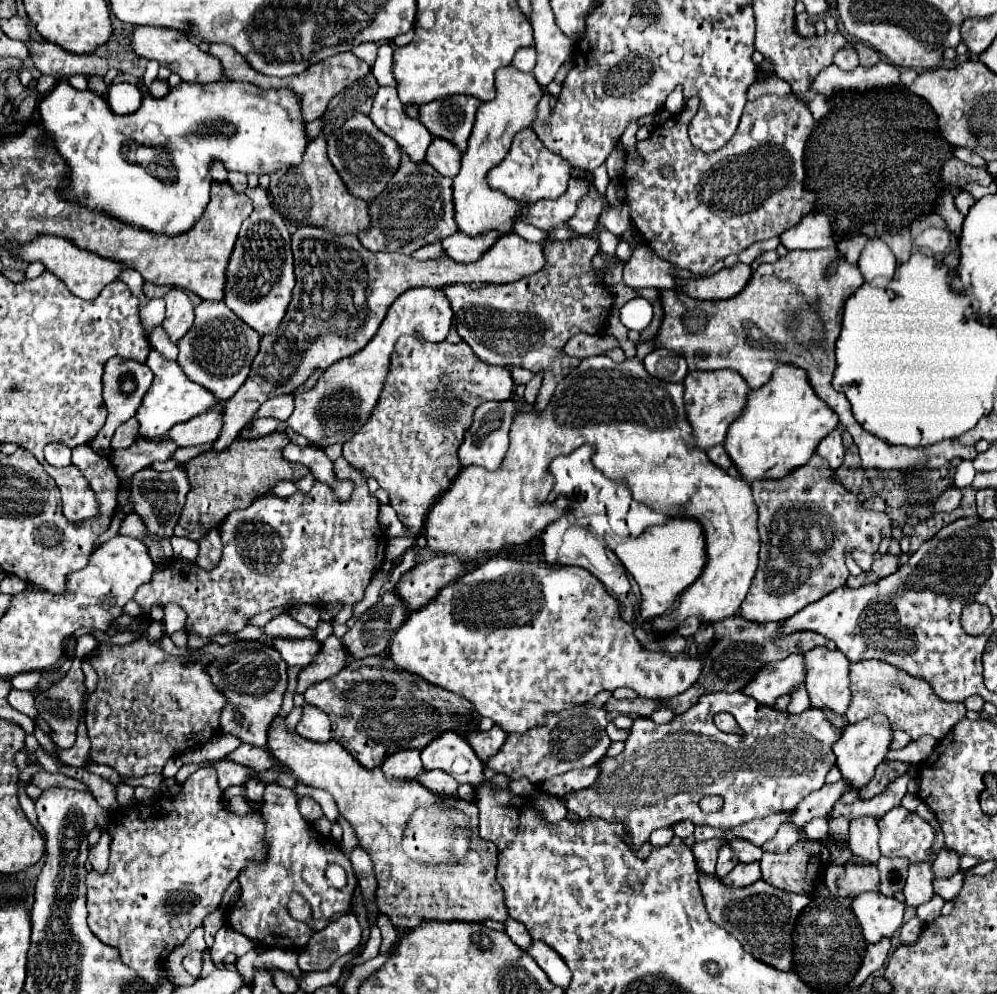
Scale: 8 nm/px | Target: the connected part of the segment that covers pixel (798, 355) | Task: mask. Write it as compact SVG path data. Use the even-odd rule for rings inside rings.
M819 249L819 251L789 251L785 257L781 257L777 263L763 263L759 265L747 287L743 287L743 291L731 299L723 299L723 301L697 301L691 299L675 289L661 289L663 295L663 319L661 319L661 327L657 337L653 339L653 351L659 349L669 349L675 351L679 355L683 355L689 363L689 369L693 369L693 365L697 369L733 369L737 371L751 389L757 389L761 385L765 385L773 373L773 369L779 363L793 363L801 369L807 371L809 381L815 389L815 393L839 415L841 425L853 435L855 445L887 445L887 471L889 469L897 469L899 473L907 471L907 467L941 467L951 459L973 459L977 455L975 447L963 447L957 439L945 439L943 443L935 443L931 447L891 447L889 443L883 443L883 439L875 439L875 435L871 435L869 431L863 431L863 427L859 427L859 423L855 421L855 417L851 415L851 405L847 403L845 395L839 395L839 391L833 389L831 379L833 379L833 369L835 369L835 339L841 331L841 319L843 319L843 305L847 301L847 297L859 287L863 285L863 275L859 271L857 265L839 265L837 273L833 277L825 277L825 267L833 261L833 251L827 249ZM803 309L815 309L819 319L823 321L823 333L825 333L825 341L819 341L815 345L805 347L803 343L795 341L795 333L799 325L799 315Z

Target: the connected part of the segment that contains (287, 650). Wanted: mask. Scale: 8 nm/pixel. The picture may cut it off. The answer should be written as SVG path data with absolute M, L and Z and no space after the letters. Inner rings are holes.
M263 635L261 641L269 641L281 653L287 665L297 667L311 665L321 651L321 643L317 639L269 639Z

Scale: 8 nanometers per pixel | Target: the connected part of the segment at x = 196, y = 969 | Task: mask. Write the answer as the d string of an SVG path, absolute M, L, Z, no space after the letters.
M191 951L185 959L183 959L183 967L191 973L191 975L195 975L195 977L199 977L199 973L201 973L201 967L203 967L203 961L201 961L201 951Z

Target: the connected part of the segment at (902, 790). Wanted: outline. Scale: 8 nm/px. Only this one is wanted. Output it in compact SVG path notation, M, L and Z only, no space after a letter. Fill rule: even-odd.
M903 773L893 783L889 783L883 793L879 793L879 795L875 795L871 799L859 799L859 801L855 801L851 805L845 805L845 803L839 801L839 805L835 805L835 809L831 811L829 817L843 815L843 817L847 817L851 821L851 819L861 817L861 815L871 815L871 817L879 819L889 809L901 805L901 799L907 793L907 785L909 785L911 779L913 779L911 773Z

